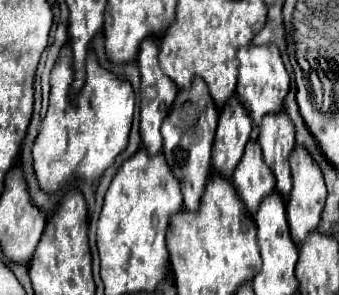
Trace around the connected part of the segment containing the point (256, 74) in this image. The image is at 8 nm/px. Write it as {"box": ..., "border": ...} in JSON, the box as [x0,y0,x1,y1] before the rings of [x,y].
{"box":[237,44,291,128],"border":[[[263,44],[263,46],[251,46],[245,56],[239,58],[239,74],[237,74],[237,98],[245,108],[249,108],[249,116],[253,116],[255,128],[261,126],[263,116],[279,112],[283,108],[283,100],[289,92],[291,76],[283,64],[281,52],[273,44]]]}

